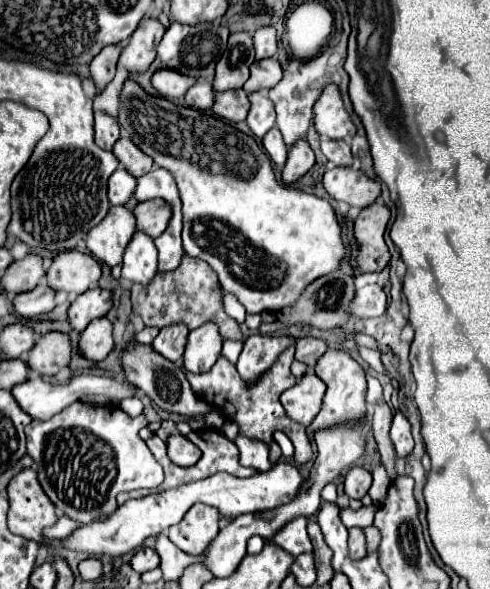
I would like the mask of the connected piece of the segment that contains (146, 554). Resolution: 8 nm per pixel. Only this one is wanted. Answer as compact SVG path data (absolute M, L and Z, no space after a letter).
M141 547L133 559L131 559L131 565L137 573L145 573L145 571L151 571L155 567L159 567L159 555L155 549L151 547Z

